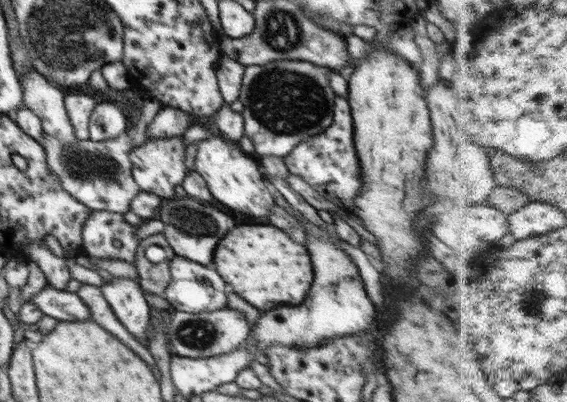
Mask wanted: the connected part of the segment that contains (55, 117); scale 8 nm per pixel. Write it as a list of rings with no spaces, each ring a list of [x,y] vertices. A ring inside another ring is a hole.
[[[29,70],[21,80],[23,105],[40,118],[43,133],[74,143],[78,141],[64,106],[65,93],[53,86],[37,71]]]

